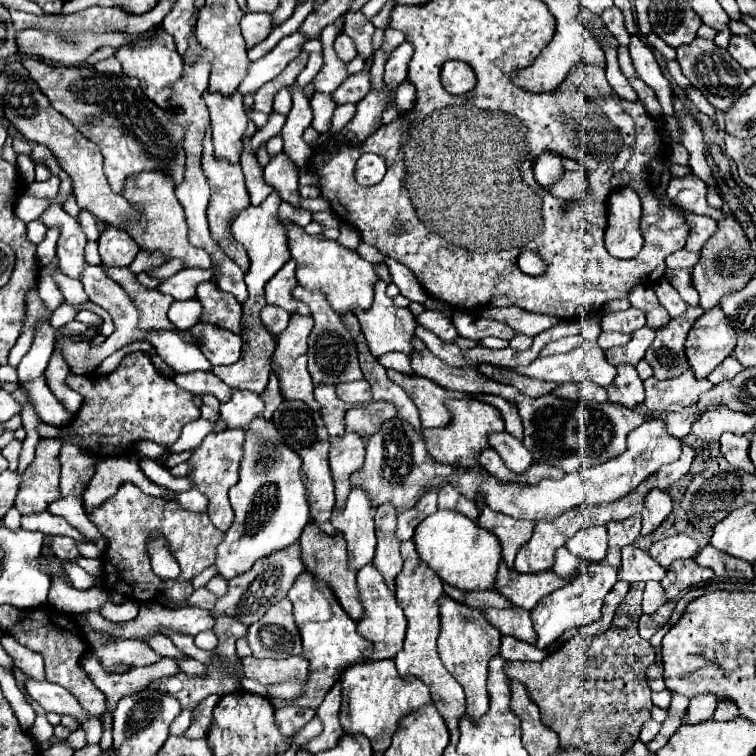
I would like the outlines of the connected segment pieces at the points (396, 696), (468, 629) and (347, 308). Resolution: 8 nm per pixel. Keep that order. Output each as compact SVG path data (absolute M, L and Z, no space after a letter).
M372 660L368 664L354 664L340 678L342 684L342 706L340 724L346 734L362 734L370 740L374 752L384 752L398 724L404 716L432 704L430 690L422 680L404 680L394 666L394 660Z
M448 596L440 598L440 620L442 630L438 636L438 654L446 670L462 684L466 692L466 714L472 718L472 722L478 722L480 716L488 712L488 662L498 654L500 648L500 630L494 628L482 614L482 610L468 608L460 602L454 602Z
M284 224L284 228L288 236L290 258L296 262L296 280L300 284L304 284L306 288L320 288L340 316L352 314L356 308L370 308L374 300L374 284L378 282L374 264L360 258L354 250L342 248L334 240L308 236L302 228L296 228L296 224Z

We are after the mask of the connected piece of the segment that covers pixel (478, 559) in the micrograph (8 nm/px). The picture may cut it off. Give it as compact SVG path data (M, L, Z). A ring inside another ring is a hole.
M436 510L426 516L414 532L414 544L420 558L448 584L460 590L490 590L496 576L502 548L488 530L478 528L476 522L456 510Z

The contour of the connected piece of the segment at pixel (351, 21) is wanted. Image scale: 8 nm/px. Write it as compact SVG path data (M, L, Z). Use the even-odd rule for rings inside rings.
M346 12L344 14L344 34L348 34L358 50L358 56L368 60L372 56L372 34L374 34L374 24L364 18L362 12Z

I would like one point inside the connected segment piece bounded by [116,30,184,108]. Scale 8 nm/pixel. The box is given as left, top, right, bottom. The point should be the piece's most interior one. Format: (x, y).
(154, 61)

